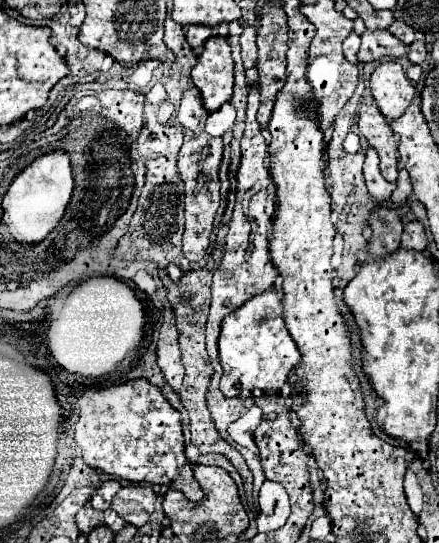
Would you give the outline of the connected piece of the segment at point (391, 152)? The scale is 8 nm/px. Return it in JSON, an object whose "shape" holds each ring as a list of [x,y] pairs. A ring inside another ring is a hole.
{"shape":[[[361,106],[359,118],[357,118],[359,130],[365,136],[365,140],[377,150],[379,154],[379,168],[385,180],[397,182],[399,174],[399,158],[397,158],[397,142],[393,138],[393,132],[385,120],[385,116],[379,112],[379,108],[373,106]]]}

